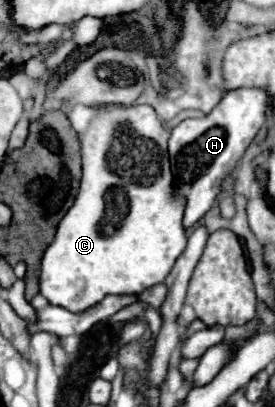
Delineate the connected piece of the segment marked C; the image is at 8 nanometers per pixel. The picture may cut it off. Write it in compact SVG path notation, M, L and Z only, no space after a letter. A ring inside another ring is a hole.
M146 104L98 106L96 110L98 114L80 136L82 184L76 202L58 224L56 236L44 252L40 272L40 294L44 294L50 304L70 312L82 312L98 304L108 294L142 294L144 290L164 282L174 262L186 248L186 228L182 226L186 206L182 206L182 198L174 198L174 186L170 186L170 130L164 128L154 108ZM122 170L140 170L140 174L134 180L132 172Z

